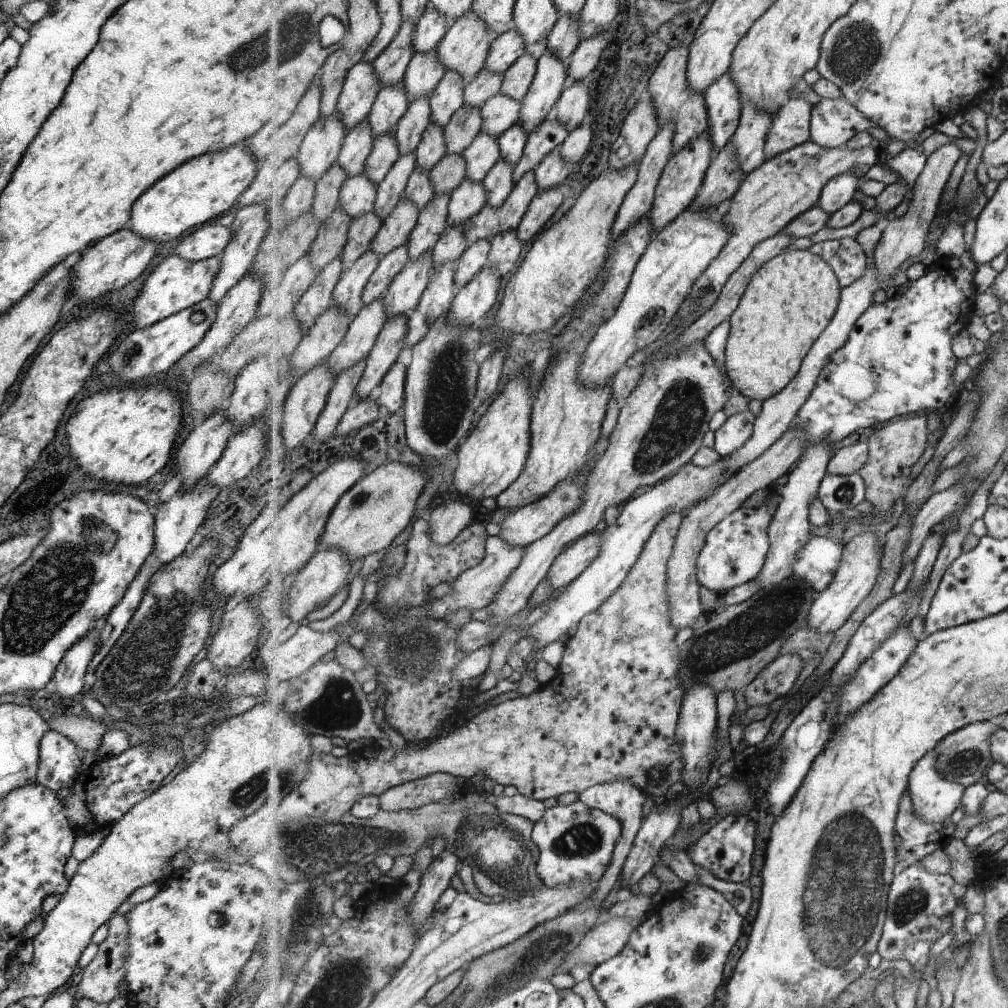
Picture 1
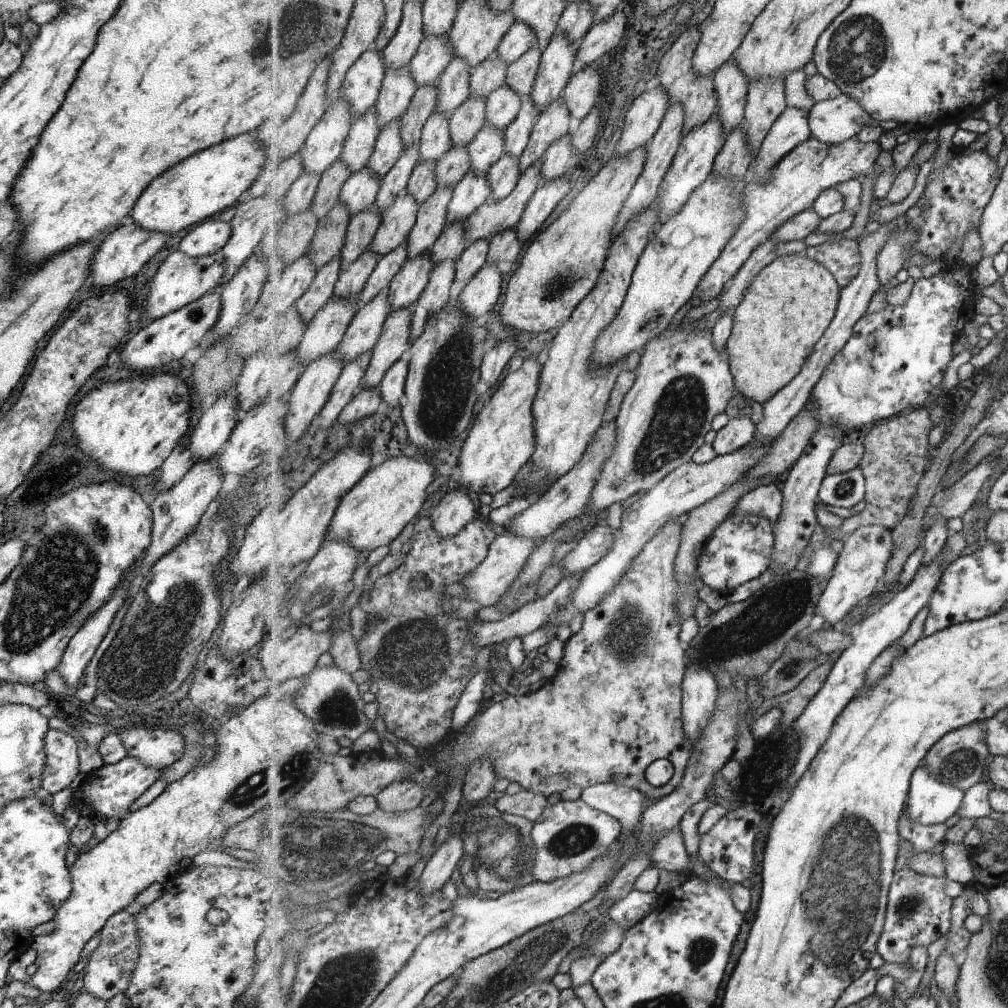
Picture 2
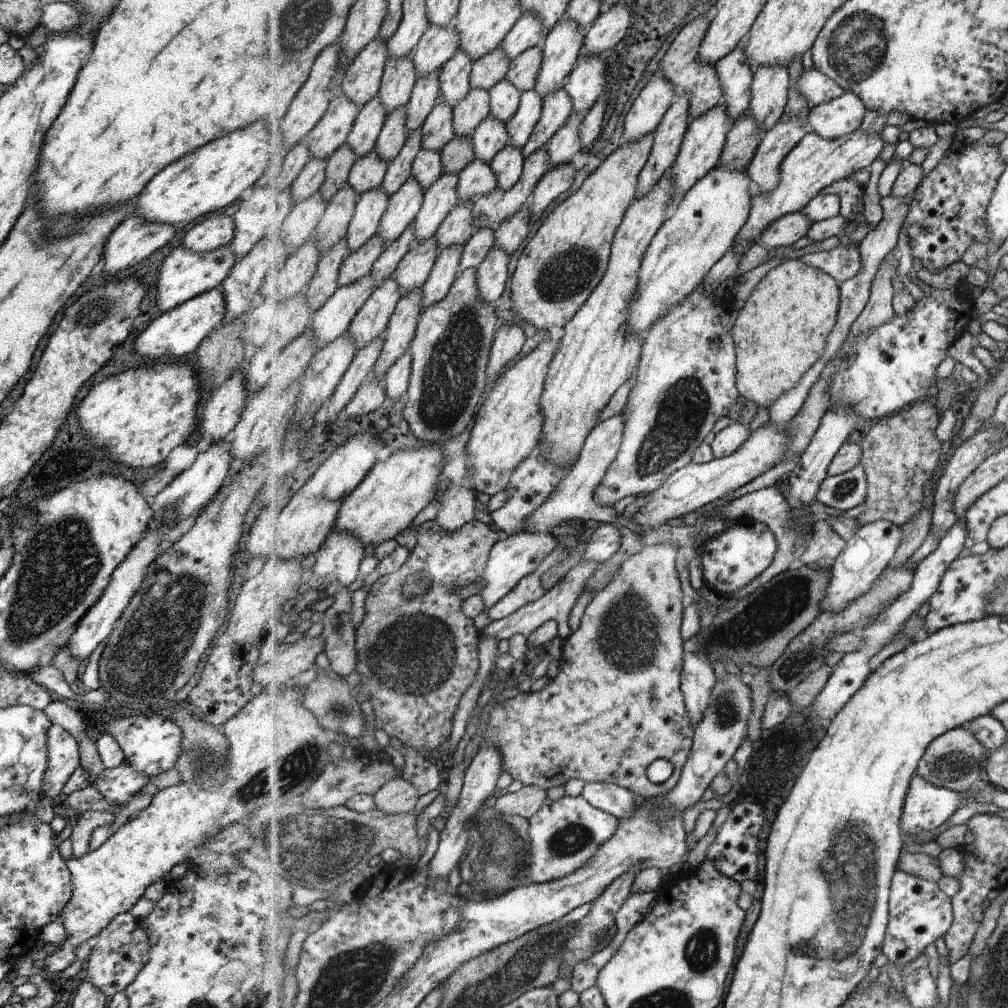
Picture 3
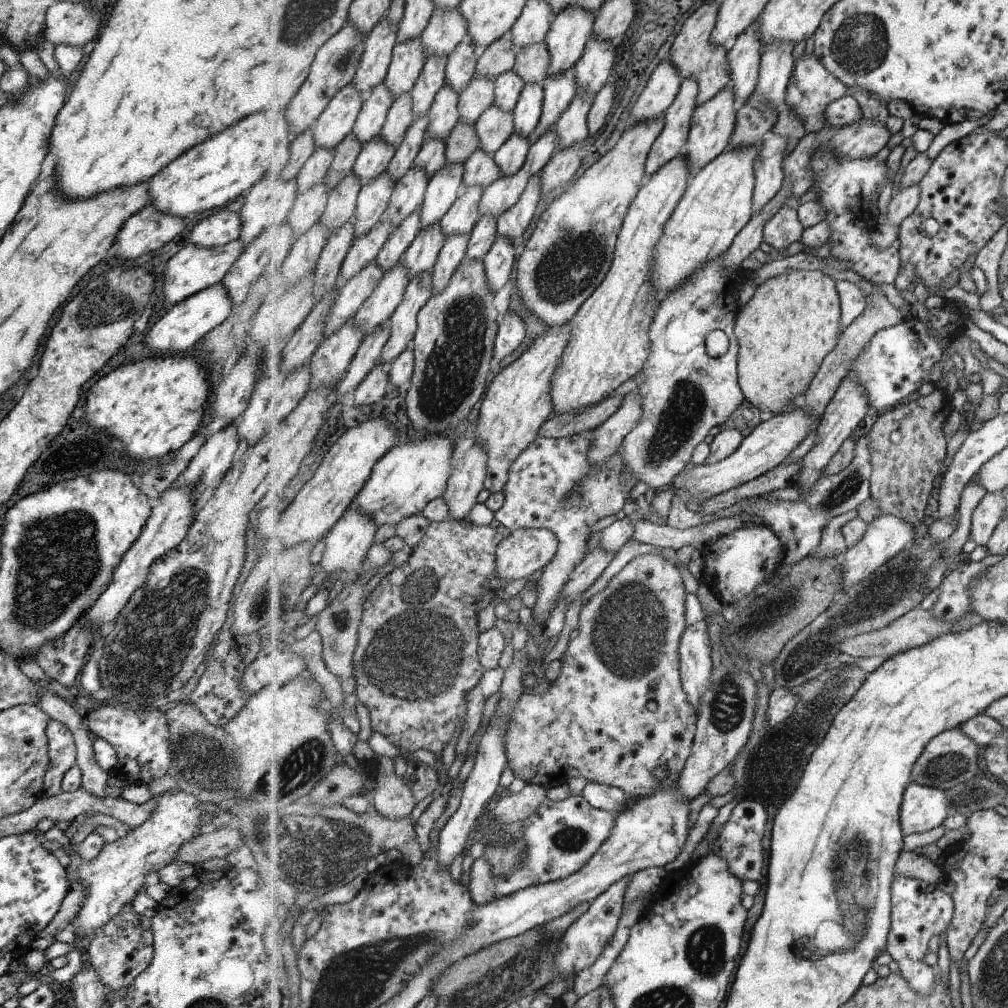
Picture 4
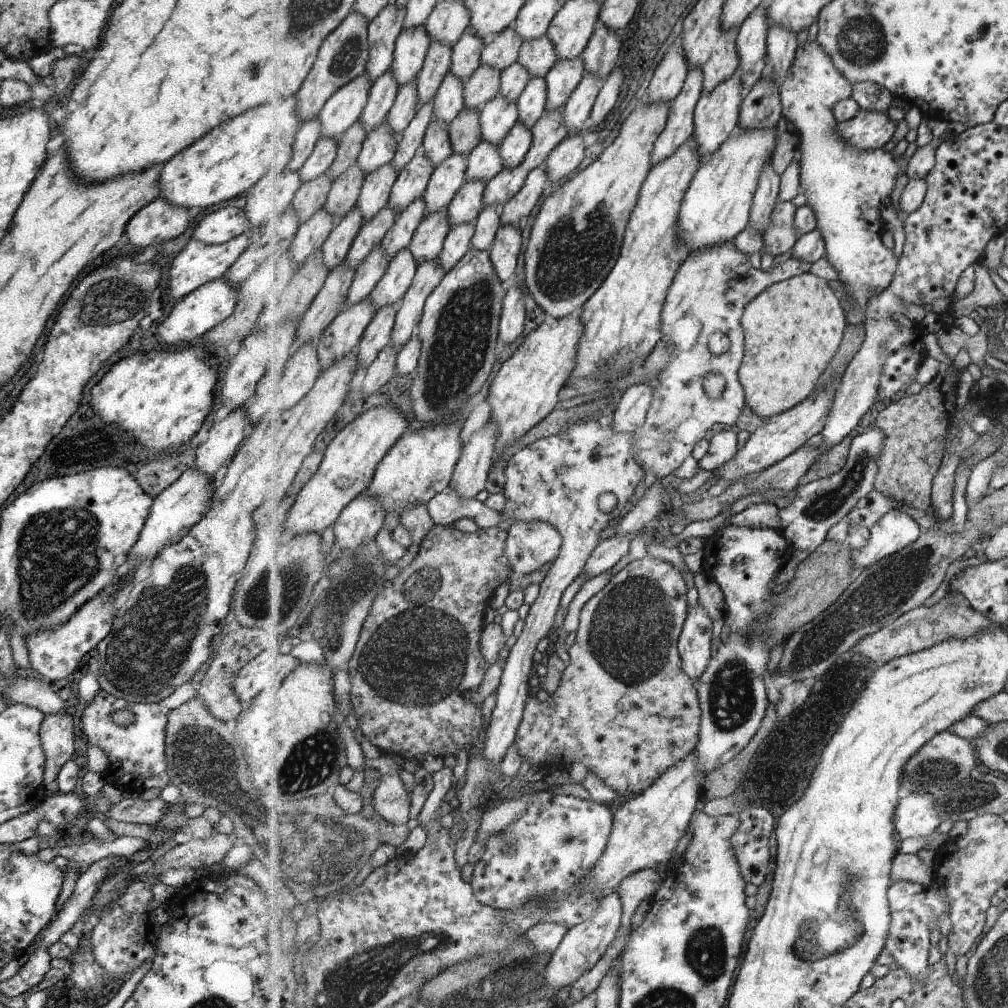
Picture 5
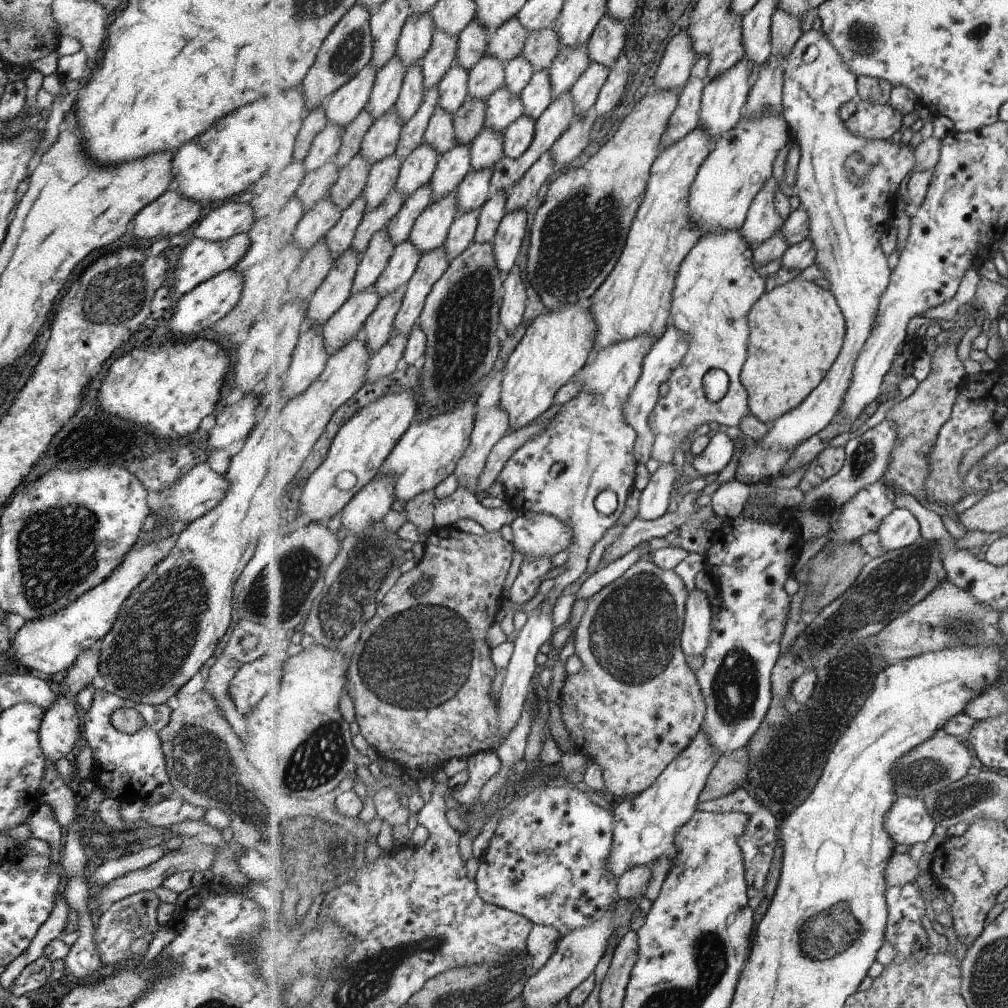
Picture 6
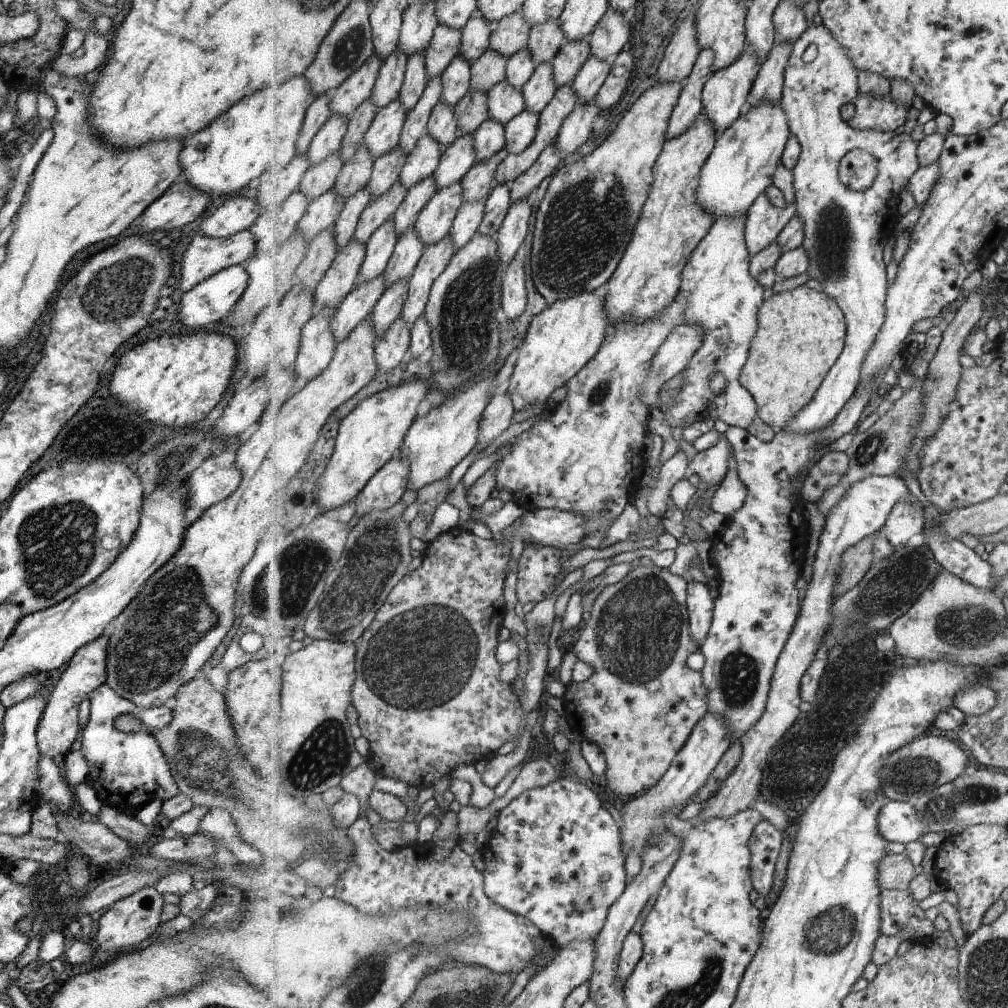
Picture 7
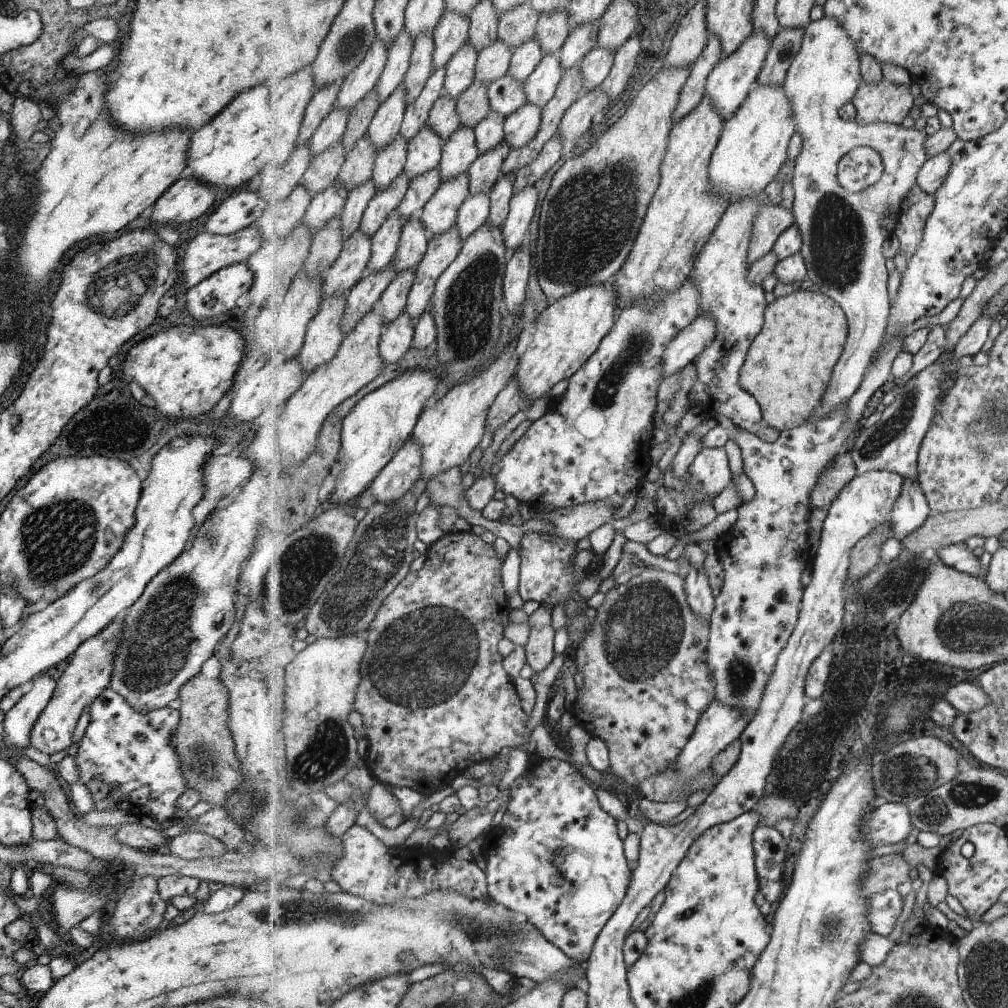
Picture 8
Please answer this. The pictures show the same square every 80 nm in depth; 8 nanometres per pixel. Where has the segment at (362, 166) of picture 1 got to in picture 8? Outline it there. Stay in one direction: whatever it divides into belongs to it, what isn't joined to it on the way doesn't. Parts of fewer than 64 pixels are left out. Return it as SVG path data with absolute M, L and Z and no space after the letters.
M403 29L388 50L388 63L377 86L380 94L380 104L397 90L401 82L404 82L410 67L413 51L414 40Z

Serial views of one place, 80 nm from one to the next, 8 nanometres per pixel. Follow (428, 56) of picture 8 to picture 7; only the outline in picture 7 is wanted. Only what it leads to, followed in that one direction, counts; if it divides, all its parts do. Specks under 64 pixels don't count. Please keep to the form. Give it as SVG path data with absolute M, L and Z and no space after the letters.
M421 51L408 56L405 74L399 99L409 112L419 104L431 79L427 74L425 52Z

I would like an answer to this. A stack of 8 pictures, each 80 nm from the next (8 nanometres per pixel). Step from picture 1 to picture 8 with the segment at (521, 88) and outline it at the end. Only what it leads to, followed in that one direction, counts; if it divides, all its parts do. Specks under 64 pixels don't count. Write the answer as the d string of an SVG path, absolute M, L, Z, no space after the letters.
M567 10L544 12L538 18L535 38L542 46L544 56L559 54L571 32Z

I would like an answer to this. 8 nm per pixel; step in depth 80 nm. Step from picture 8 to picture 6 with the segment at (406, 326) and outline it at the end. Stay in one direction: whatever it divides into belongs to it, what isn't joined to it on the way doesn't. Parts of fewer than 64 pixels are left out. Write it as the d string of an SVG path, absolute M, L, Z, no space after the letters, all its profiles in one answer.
M395 330L388 338L387 342L375 351L370 360L370 371L368 372L368 382L375 382L379 378L385 378L393 374L400 368L403 361L408 336Z

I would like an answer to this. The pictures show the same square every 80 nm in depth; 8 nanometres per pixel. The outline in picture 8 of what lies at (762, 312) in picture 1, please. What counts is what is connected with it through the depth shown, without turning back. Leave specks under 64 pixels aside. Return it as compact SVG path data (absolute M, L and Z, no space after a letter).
M797 291L777 298L766 308L764 327L752 342L748 359L740 370L741 386L756 396L762 406L766 426L779 432L805 425L822 405L834 368L848 343L848 318L844 308L825 293Z

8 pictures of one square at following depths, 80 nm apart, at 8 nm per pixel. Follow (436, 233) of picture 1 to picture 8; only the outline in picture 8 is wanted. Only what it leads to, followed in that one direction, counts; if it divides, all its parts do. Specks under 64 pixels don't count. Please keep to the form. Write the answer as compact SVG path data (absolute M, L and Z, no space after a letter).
M462 124L444 143L442 162L439 166L442 168L444 182L469 171L479 155L475 127Z

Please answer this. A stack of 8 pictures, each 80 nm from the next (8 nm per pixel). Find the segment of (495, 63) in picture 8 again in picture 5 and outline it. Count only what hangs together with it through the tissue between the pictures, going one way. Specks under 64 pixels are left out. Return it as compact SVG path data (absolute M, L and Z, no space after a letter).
M481 63L465 83L466 106L479 112L493 100L502 87L502 72L490 64Z

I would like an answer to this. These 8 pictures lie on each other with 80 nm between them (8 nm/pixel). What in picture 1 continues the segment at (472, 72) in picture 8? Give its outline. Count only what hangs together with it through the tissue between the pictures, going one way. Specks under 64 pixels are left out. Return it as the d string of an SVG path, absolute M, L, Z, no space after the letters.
M431 123L415 154L418 167L425 170L425 172L433 171L434 167L448 155L444 128Z

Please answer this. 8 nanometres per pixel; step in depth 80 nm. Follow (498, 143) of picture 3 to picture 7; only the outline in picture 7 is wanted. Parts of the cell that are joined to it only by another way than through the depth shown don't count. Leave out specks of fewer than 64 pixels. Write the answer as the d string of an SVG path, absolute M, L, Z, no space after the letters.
M507 79L496 84L487 93L491 118L504 125L526 109L526 100L521 89L514 87Z

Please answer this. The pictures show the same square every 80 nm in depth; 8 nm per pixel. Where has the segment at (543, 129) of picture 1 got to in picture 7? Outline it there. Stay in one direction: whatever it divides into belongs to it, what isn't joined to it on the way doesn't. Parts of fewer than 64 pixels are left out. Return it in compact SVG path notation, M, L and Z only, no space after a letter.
M589 38L568 41L552 60L554 75L559 87L571 84L581 70L582 64L592 54Z

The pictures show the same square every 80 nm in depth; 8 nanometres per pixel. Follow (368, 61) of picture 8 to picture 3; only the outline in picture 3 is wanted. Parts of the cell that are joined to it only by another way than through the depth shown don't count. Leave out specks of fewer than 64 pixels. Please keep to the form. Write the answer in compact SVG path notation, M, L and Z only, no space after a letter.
M345 92L335 97L306 138L312 158L328 160L340 146L347 143L360 110L360 106Z

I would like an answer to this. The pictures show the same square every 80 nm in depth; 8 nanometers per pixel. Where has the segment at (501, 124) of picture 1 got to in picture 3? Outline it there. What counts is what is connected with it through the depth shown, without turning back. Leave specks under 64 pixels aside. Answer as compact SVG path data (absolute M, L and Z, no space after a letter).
M505 77L500 83L490 88L489 114L500 118L506 124L517 112L520 105L522 90Z

